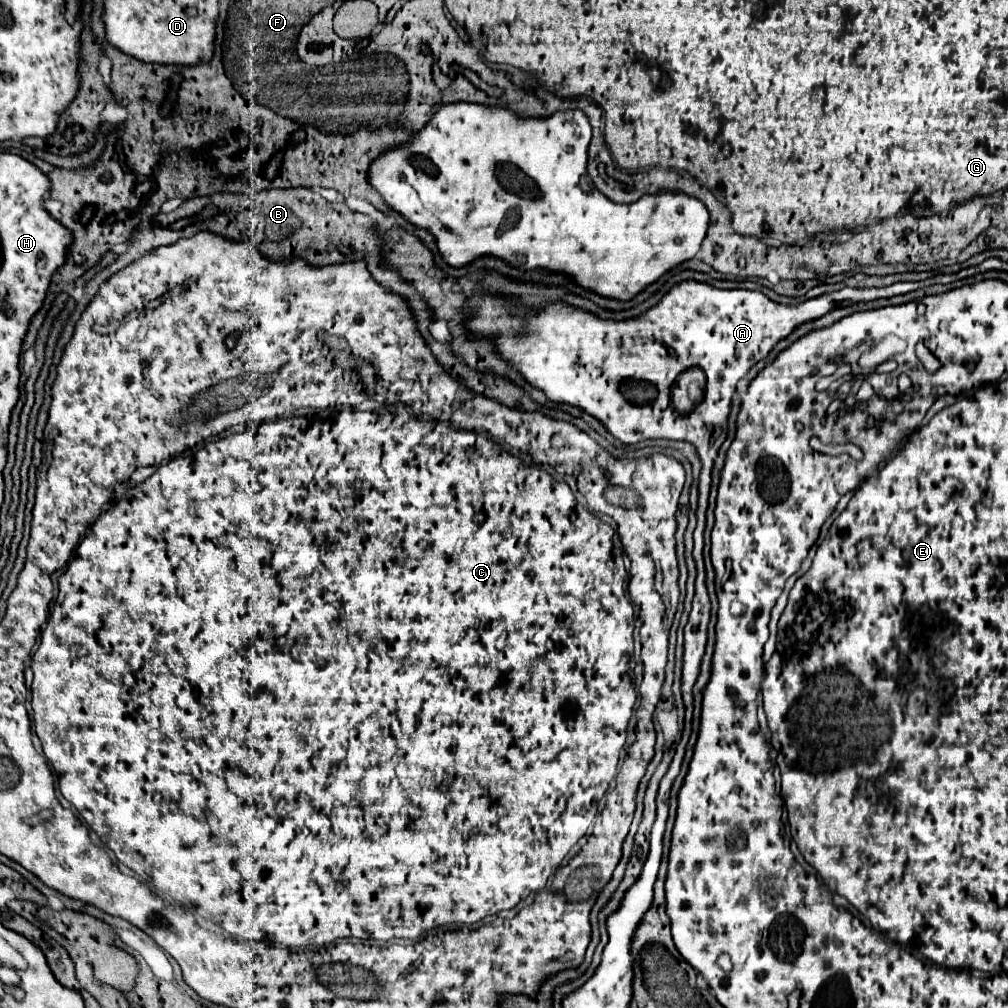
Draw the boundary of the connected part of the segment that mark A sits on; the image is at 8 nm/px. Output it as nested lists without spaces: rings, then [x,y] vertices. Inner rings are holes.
[[[683,281],[675,285],[657,307],[629,321],[605,321],[593,317],[591,313],[561,303],[549,303],[541,311],[517,311],[517,315],[511,315],[511,311],[505,307],[505,301],[507,299],[499,295],[473,295],[471,303],[475,307],[475,313],[467,321],[467,329],[475,337],[495,335],[493,343],[497,353],[515,367],[519,367],[525,379],[533,387],[545,391],[545,395],[551,401],[563,401],[581,407],[589,415],[597,417],[609,429],[609,433],[623,443],[639,443],[645,439],[673,439],[689,441],[695,447],[699,447],[697,453],[701,457],[703,469],[699,481],[695,541],[697,547],[703,547],[705,543],[701,541],[701,537],[707,525],[705,511],[709,507],[711,471],[717,459],[717,449],[727,439],[727,419],[731,411],[731,399],[737,389],[737,381],[755,363],[765,361],[771,349],[777,345],[777,341],[789,337],[801,325],[801,309],[797,309],[797,305],[785,305],[785,309],[769,309],[773,301],[759,291],[717,289],[713,285],[697,281]],[[689,367],[701,367],[705,371],[707,387],[703,401],[691,413],[683,415],[675,411],[675,407],[671,405],[671,387],[675,379]],[[625,381],[629,381],[629,387],[633,387],[633,397],[629,395],[629,399],[623,395]]]

